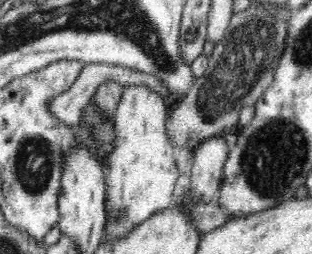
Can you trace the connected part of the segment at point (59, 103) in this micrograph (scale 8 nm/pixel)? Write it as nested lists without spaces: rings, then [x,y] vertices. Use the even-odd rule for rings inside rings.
[[[90,63],[85,64],[77,76],[74,84],[63,93],[56,95],[49,100],[47,109],[52,116],[55,116],[58,120],[61,120],[64,124],[67,124],[71,130],[76,130],[80,124],[81,110],[88,104],[88,98],[92,98],[92,94],[96,94],[97,88],[104,81],[116,81],[122,86],[124,85],[146,85],[150,89],[154,89],[160,96],[168,96],[172,98],[172,94],[168,93],[167,89],[164,89],[164,84],[161,81],[156,81],[152,74],[148,74],[139,70],[134,70],[128,67],[122,67],[118,65],[109,65],[106,63]]]

